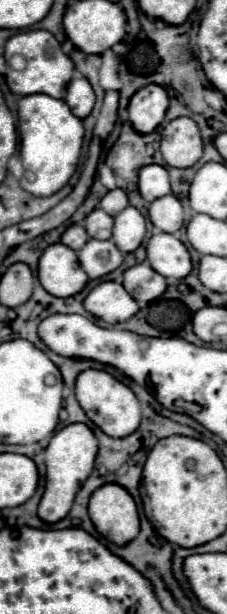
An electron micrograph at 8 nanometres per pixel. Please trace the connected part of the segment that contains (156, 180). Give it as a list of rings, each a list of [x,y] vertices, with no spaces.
[[[150,164],[140,170],[140,182],[138,182],[138,192],[146,202],[154,202],[162,196],[168,196],[170,190],[170,180],[168,172],[160,164]]]

